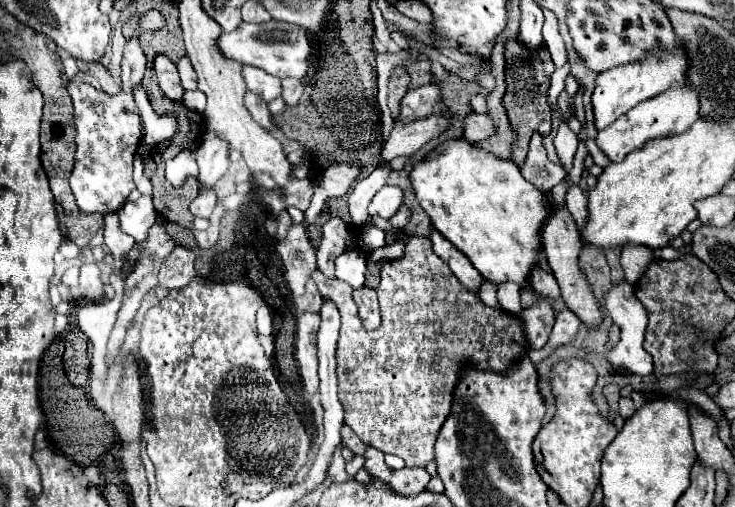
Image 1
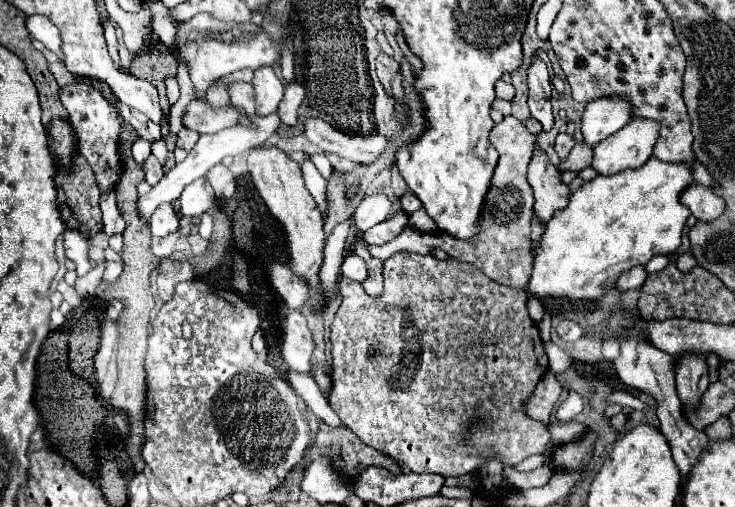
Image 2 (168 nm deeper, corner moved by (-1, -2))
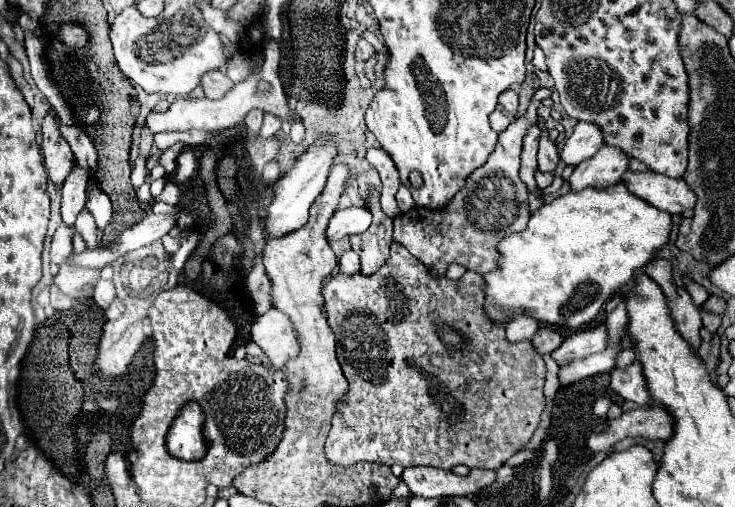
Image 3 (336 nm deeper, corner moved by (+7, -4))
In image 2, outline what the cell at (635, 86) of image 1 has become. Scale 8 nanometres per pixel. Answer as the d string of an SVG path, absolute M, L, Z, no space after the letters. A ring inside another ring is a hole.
M596 98L586 104L584 112L582 134L588 146L596 146L630 122L630 106L626 106L622 98Z

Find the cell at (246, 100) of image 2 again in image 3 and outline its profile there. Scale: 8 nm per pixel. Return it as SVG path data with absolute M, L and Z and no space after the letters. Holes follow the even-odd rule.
M222 70L206 72L206 76L202 76L202 90L208 98L222 98L232 86L234 82L226 74L222 74Z

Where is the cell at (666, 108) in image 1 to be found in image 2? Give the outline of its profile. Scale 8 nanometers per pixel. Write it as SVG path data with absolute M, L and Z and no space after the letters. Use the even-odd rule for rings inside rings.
M632 118L622 130L594 146L592 168L596 168L598 174L616 174L626 168L638 168L652 156L656 140L658 122Z

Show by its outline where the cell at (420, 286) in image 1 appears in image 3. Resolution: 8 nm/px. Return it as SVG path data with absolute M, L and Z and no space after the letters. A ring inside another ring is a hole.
M392 244L390 256L386 260L386 264L382 264L382 268L378 272L374 272L372 276L362 276L352 274L334 274L330 276L330 280L322 286L322 296L324 296L324 308L328 312L328 324L336 336L336 354L338 354L338 362L342 366L342 372L348 380L348 394L346 400L338 406L338 412L332 420L332 430L328 434L326 446L324 446L324 454L326 460L330 460L330 464L334 466L342 466L348 468L356 462L380 462L386 466L392 464L400 464L404 468L408 466L436 466L436 468L444 468L450 470L456 464L464 464L468 468L486 468L486 470L498 470L504 460L508 460L512 454L516 454L534 434L534 430L540 424L540 414L546 406L544 402L544 382L546 382L546 364L542 360L542 356L528 344L528 340L518 342L518 344L510 344L504 336L504 326L502 324L492 324L484 310L482 310L482 302L484 302L484 280L478 272L466 272L462 278L458 280L450 280L446 276L442 278L434 278L428 274L428 270L410 256L410 252L406 248L402 248L402 244ZM448 322L452 326L456 326L464 336L466 336L466 344L462 344L462 350L452 352L450 348L446 348L440 338L436 336L438 324Z

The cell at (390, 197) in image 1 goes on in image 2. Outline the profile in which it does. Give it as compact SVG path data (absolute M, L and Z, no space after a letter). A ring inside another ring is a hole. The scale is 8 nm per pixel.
M370 194L362 200L362 204L354 212L354 222L360 232L384 222L390 218L392 200L386 194Z

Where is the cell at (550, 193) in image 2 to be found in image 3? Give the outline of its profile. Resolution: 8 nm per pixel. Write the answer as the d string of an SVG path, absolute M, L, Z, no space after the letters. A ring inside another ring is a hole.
M532 124L524 136L524 150L522 150L522 168L520 168L520 178L526 182L530 192L540 194L534 182L534 172L536 172L536 152L538 152L538 138L540 138L540 126Z

